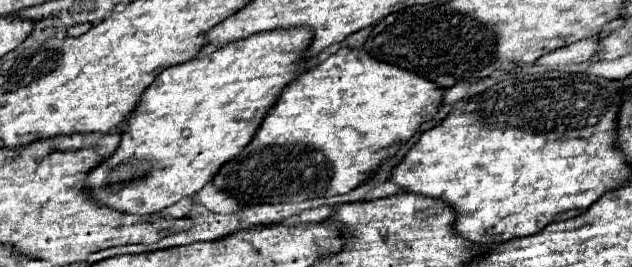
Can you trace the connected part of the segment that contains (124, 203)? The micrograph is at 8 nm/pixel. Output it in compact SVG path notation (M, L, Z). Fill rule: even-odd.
M308 29L266 31L228 43L206 57L196 57L164 69L156 75L154 85L144 89L140 101L122 123L118 149L86 175L86 195L100 205L110 205L110 209L128 215L150 215L200 191L212 181L220 165L236 157L254 137L262 117L274 105L280 91L300 73L300 59L310 39L312 33ZM138 165L146 165L146 173L128 179L136 173Z

